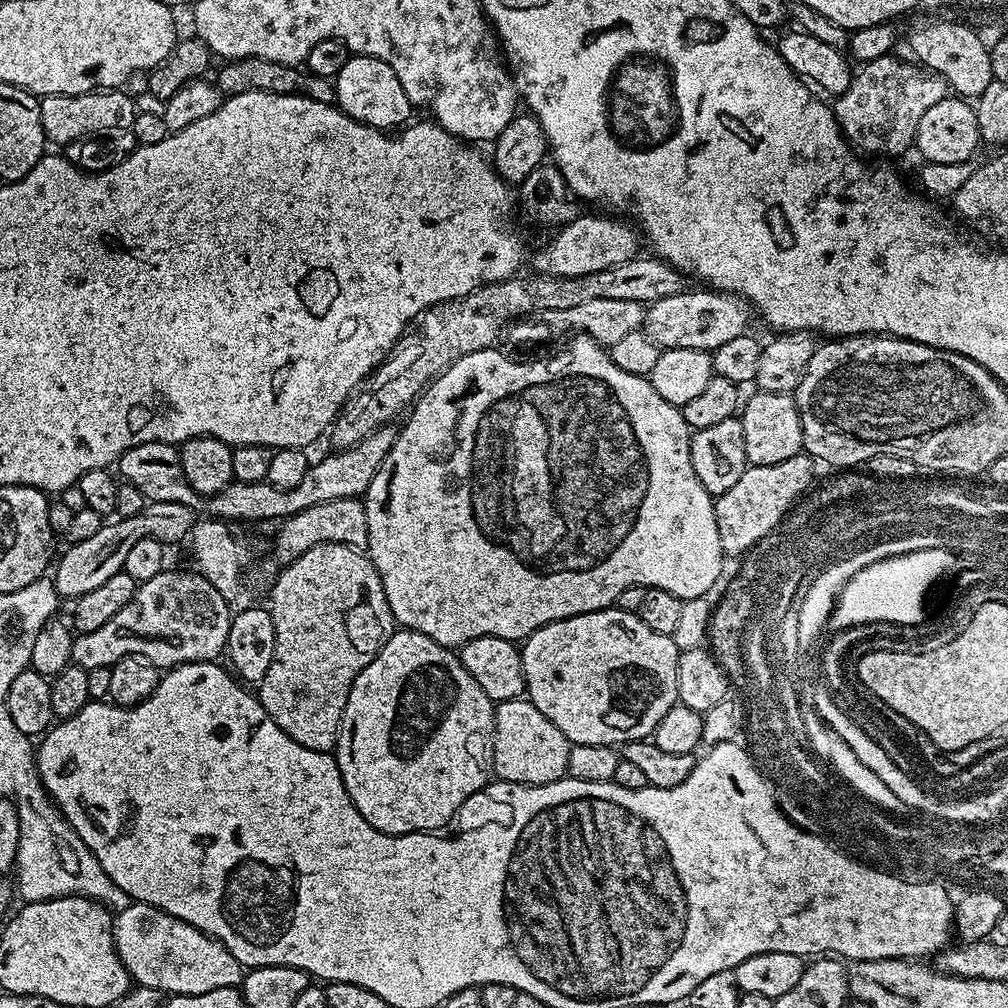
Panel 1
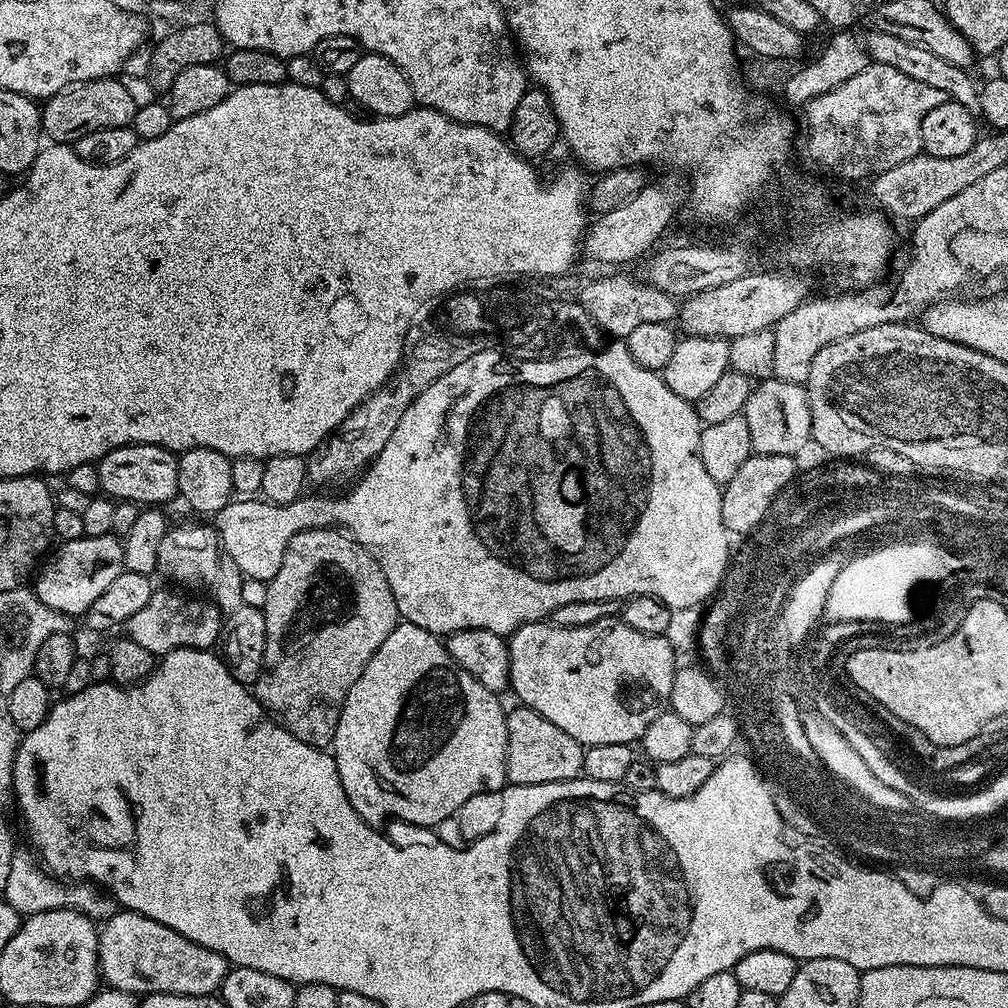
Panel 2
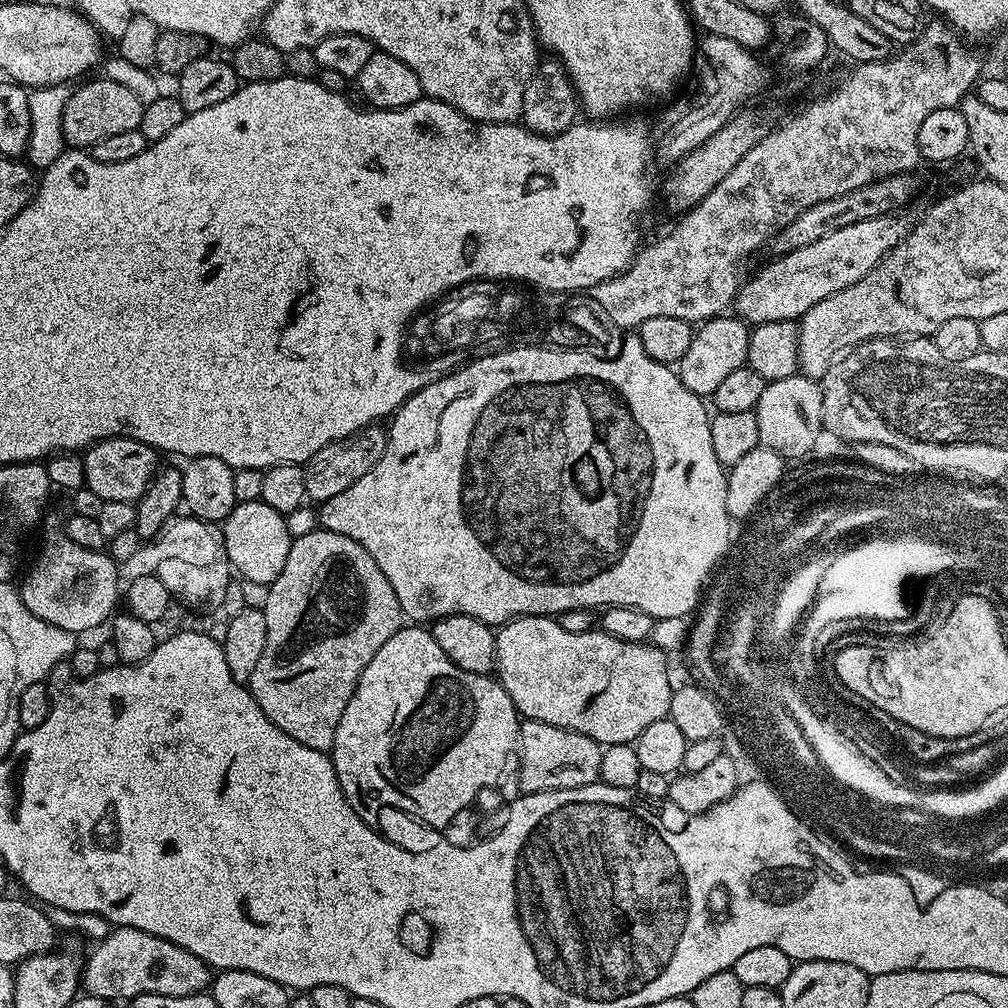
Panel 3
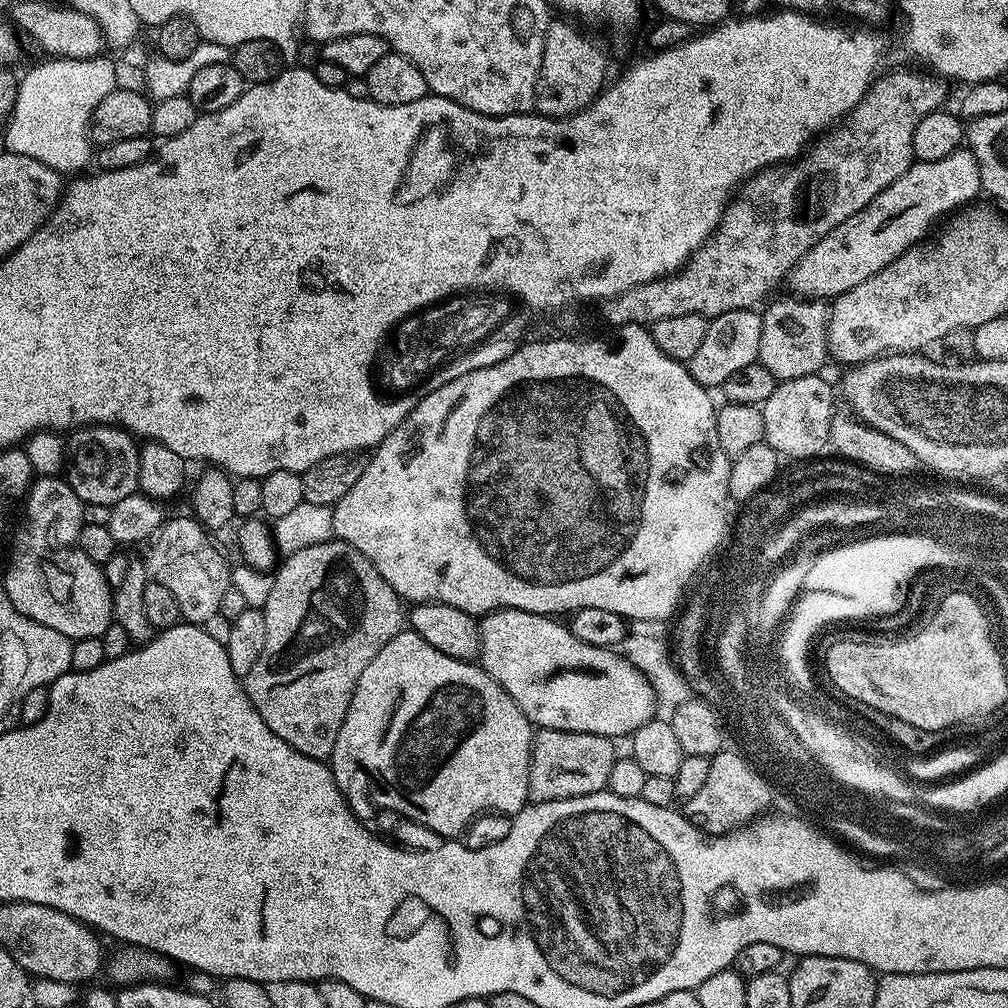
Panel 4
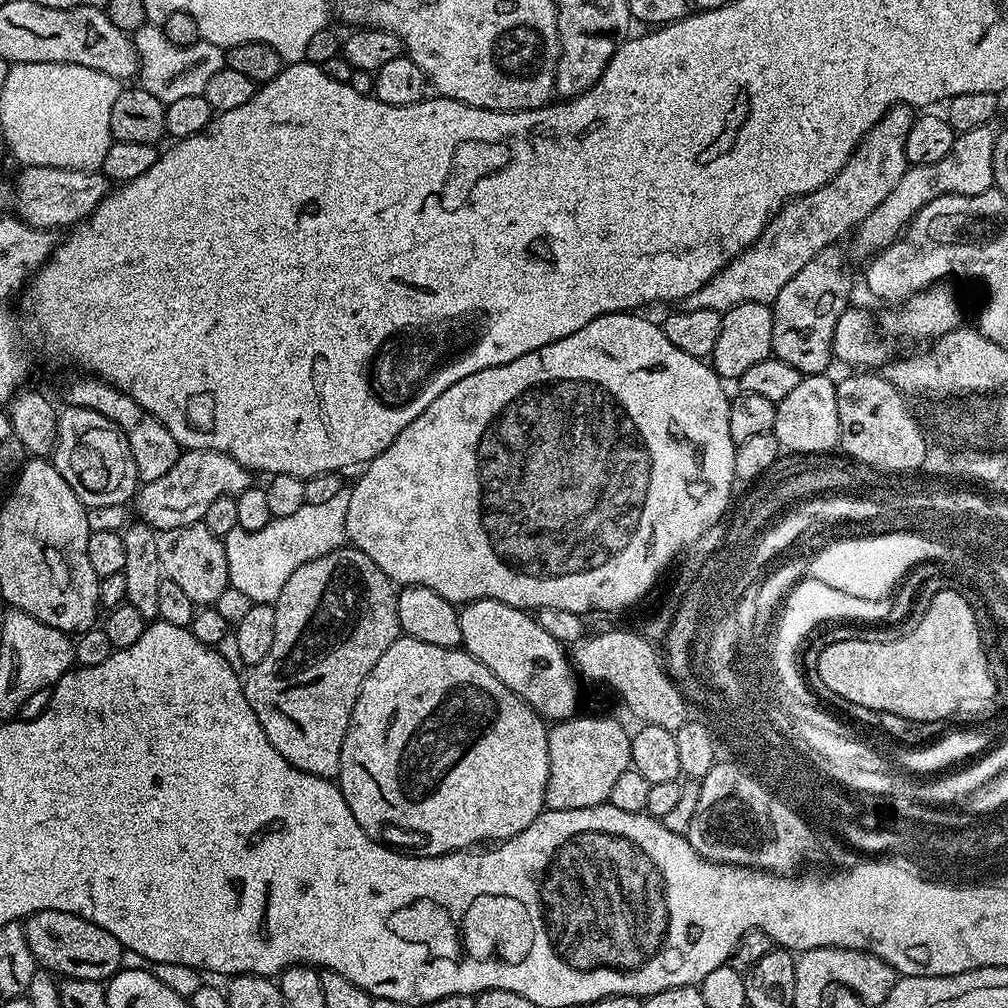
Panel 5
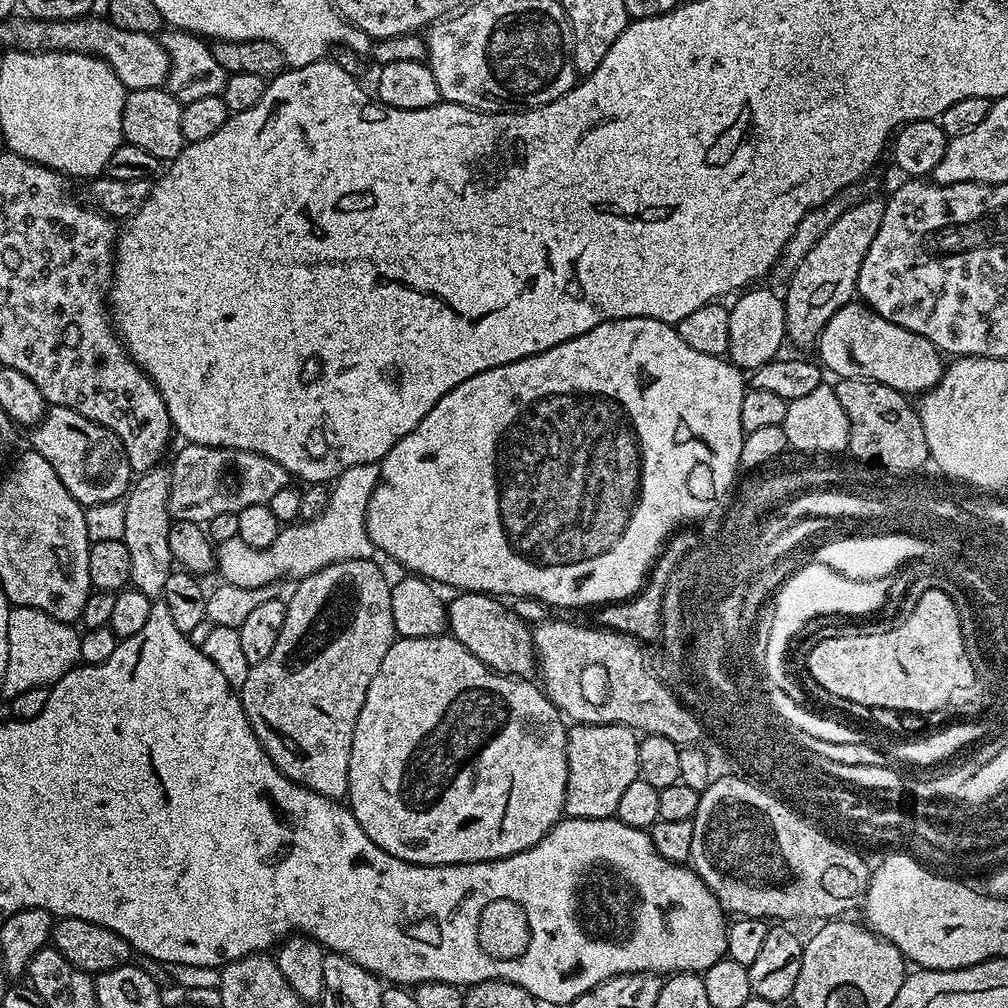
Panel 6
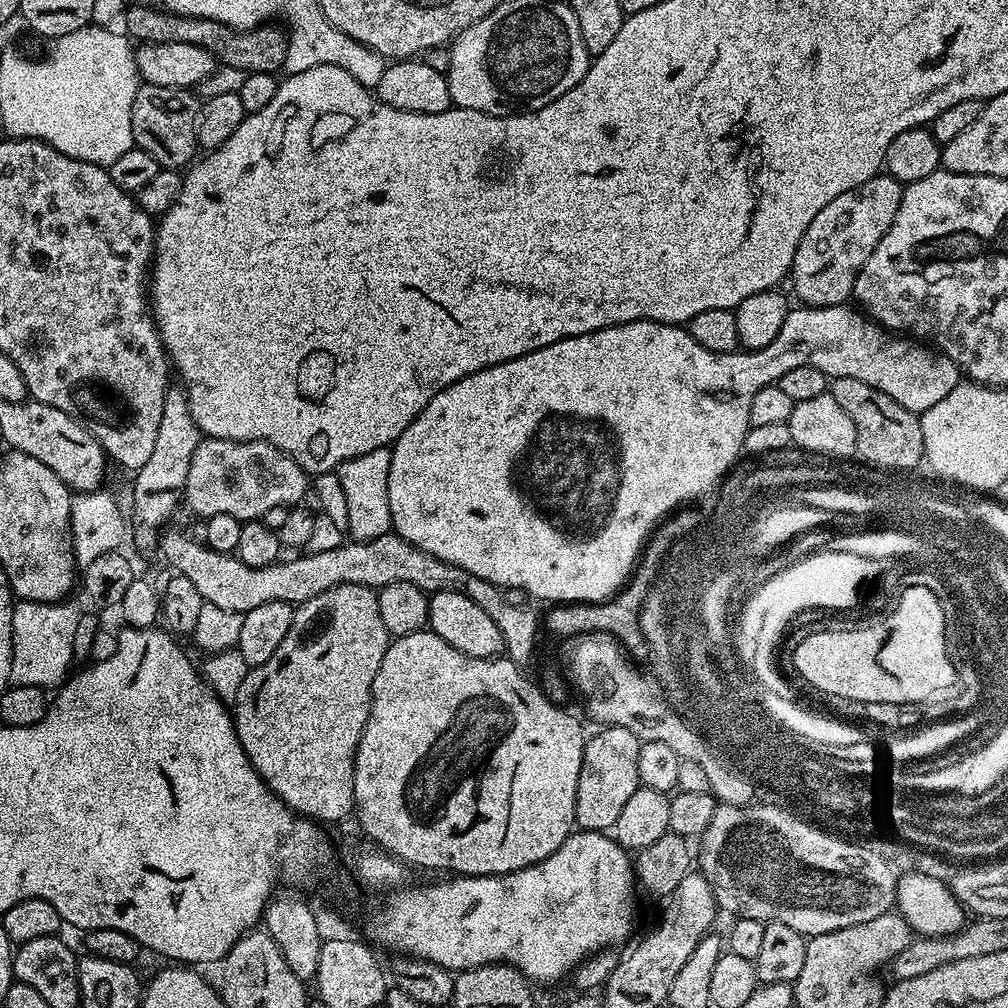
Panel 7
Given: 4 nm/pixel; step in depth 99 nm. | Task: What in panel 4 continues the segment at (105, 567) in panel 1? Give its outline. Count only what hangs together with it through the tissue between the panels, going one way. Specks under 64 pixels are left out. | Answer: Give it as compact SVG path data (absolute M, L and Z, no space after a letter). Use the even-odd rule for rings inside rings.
M51 476L39 477L33 483L27 497L28 521L24 529L16 536L12 544L12 553L8 556L8 569L4 572L2 590L14 602L14 606L26 618L34 618L34 622L42 622L42 626L50 626L50 630L58 630L58 634L66 634L72 641L82 638L101 637L108 625L113 623L112 593L104 577L103 567L90 558L86 558L86 550L80 545L80 531L84 529L84 503L74 494L67 479Z

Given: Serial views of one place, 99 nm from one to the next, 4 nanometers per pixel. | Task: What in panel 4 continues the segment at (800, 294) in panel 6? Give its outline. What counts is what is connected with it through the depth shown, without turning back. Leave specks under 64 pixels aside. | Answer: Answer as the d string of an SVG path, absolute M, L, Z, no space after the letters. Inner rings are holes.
M788 294L785 300L776 300L762 312L762 338L758 341L758 363L766 366L779 382L806 378L821 371L824 359L829 359L828 313L829 305L820 298L797 298Z

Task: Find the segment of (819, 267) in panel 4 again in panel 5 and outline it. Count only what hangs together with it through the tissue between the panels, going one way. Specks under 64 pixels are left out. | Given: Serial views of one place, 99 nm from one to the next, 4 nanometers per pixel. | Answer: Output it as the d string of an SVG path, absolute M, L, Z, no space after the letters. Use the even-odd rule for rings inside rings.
M987 124L978 126L978 130L966 130L957 135L946 158L938 158L938 162L930 162L930 166L913 164L908 167L898 181L898 186L894 186L890 198L886 198L886 202L882 202L882 206L878 206L878 210L874 210L874 214L867 216L855 229L851 237L853 250L863 258L875 256L890 246L890 242L894 242L915 218L916 212L922 210L926 202L934 202L934 198L973 196L989 191L993 187L996 133L997 129Z

